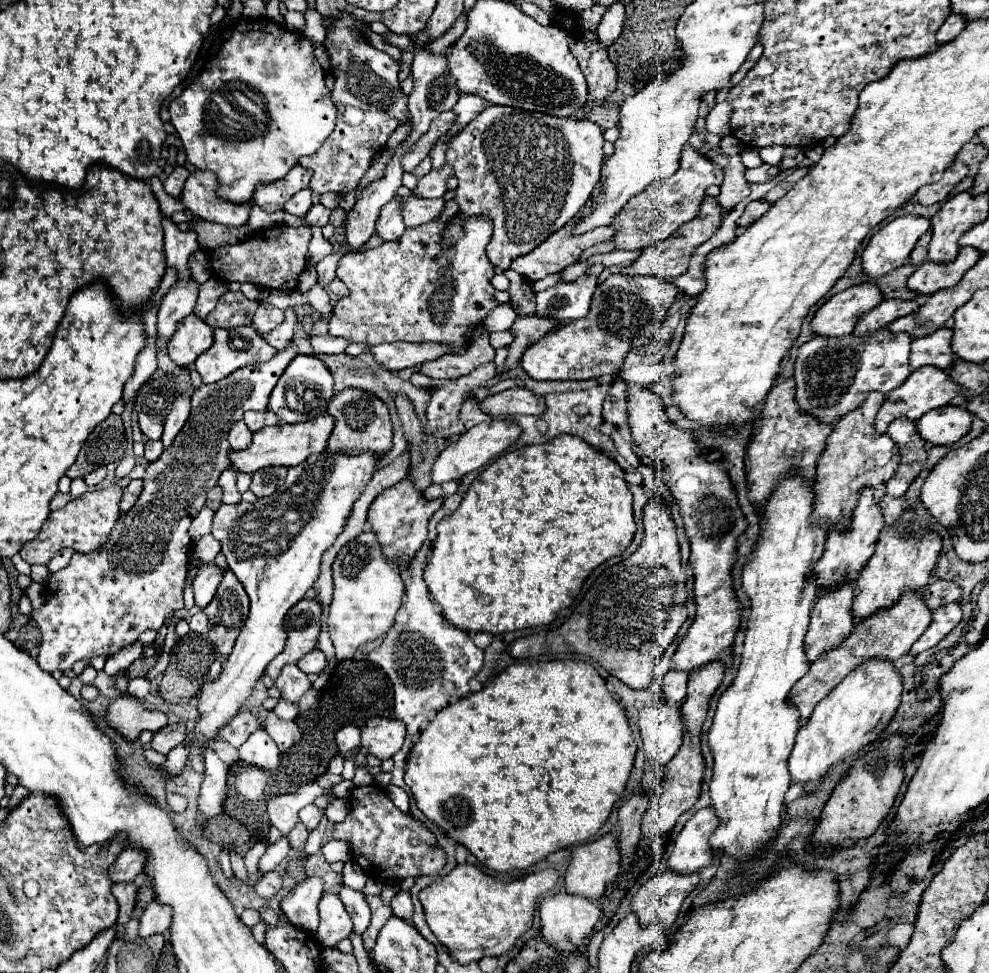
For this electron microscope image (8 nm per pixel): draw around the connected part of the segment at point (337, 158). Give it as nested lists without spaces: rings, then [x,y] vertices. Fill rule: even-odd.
[[[341,13],[341,17],[327,21],[329,27],[323,45],[329,53],[331,73],[335,77],[331,97],[337,107],[337,125],[325,139],[325,145],[317,153],[301,157],[299,165],[313,169],[309,185],[313,193],[321,195],[331,191],[345,195],[359,185],[359,179],[369,169],[373,157],[385,149],[389,135],[407,119],[407,97],[397,79],[399,63],[367,41],[363,23],[355,15]]]

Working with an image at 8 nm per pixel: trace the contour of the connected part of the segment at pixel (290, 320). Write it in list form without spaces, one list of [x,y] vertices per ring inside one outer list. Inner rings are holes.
[[[287,307],[287,309],[285,309],[285,321],[283,321],[277,329],[273,329],[269,335],[265,335],[263,339],[265,339],[269,345],[273,345],[275,349],[283,349],[285,345],[291,343],[297,325],[299,325],[299,317],[297,317],[295,309],[293,309],[293,307]]]

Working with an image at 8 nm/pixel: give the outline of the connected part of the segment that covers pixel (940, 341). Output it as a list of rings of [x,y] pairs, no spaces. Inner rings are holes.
[[[941,327],[933,331],[933,335],[925,335],[919,339],[913,339],[911,343],[911,367],[919,369],[923,365],[935,365],[939,369],[951,369],[953,367],[953,351],[951,351],[951,329]]]

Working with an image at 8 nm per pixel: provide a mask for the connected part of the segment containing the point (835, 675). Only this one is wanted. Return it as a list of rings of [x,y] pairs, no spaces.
[[[901,593],[901,599],[897,599],[897,605],[891,605],[891,609],[879,609],[873,613],[873,617],[865,617],[865,621],[859,621],[849,637],[837,645],[837,649],[829,649],[829,653],[823,653],[817,661],[813,661],[809,673],[801,677],[791,693],[789,699],[795,701],[801,717],[799,723],[805,723],[805,717],[811,715],[813,707],[837,685],[843,681],[843,677],[855,669],[859,663],[871,659],[871,657],[883,657],[889,661],[899,659],[901,655],[909,653],[911,645],[921,637],[921,633],[929,627],[929,621],[933,621],[933,611],[925,605],[925,599],[921,593]]]

